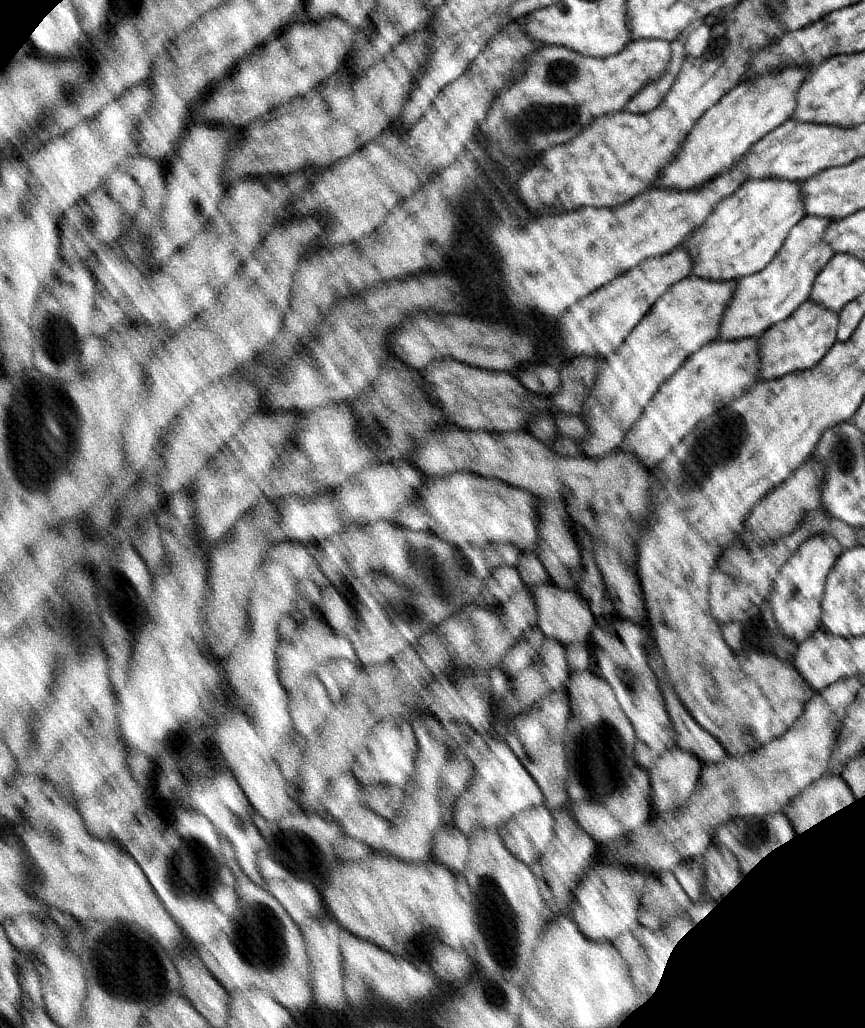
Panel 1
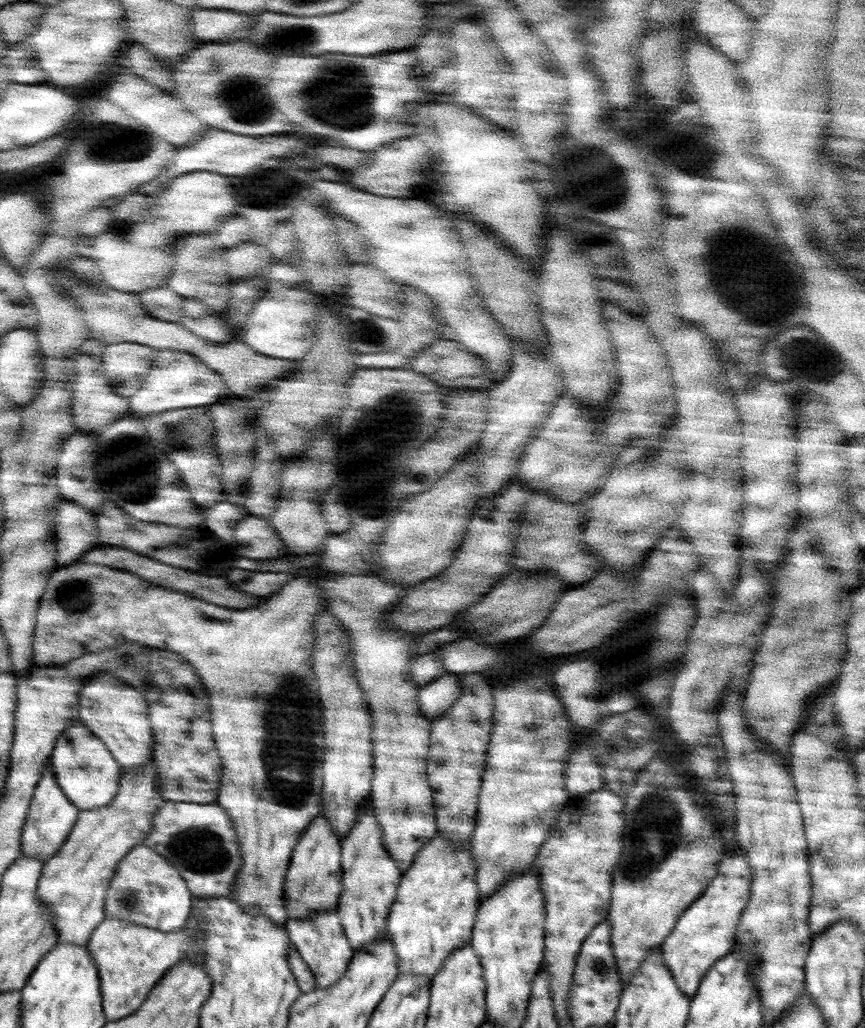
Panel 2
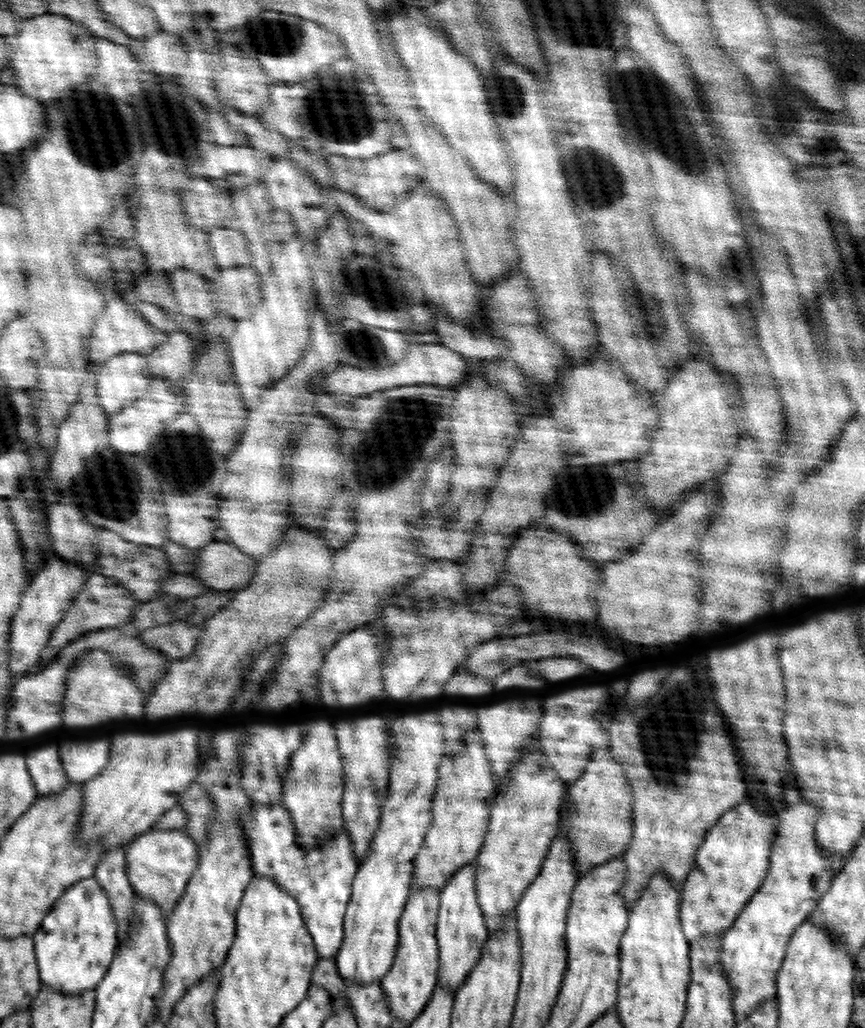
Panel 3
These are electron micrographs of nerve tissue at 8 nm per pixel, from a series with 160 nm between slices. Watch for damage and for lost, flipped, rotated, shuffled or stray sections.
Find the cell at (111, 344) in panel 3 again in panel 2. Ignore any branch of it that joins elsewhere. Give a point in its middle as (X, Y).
(165, 304)

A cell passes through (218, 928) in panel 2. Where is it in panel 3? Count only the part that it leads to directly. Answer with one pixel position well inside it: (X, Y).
(272, 965)

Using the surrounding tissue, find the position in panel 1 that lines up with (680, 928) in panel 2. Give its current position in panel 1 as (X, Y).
(567, 51)

